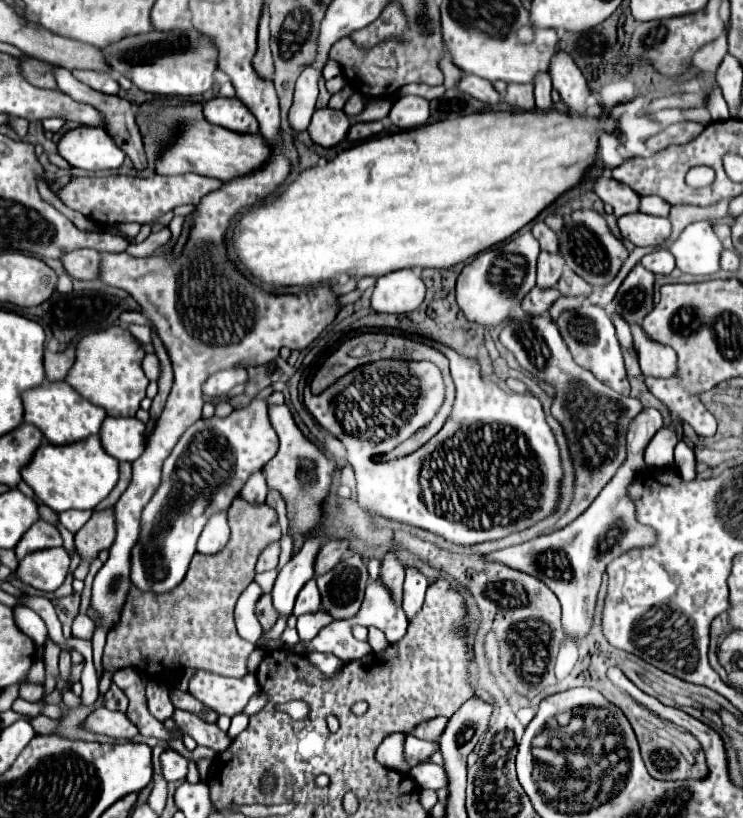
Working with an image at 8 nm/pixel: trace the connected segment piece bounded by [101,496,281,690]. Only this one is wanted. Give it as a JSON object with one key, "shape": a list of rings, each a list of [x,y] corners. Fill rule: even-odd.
{"shape":[[[241,496],[231,504],[227,512],[227,520],[231,528],[229,544],[219,554],[213,554],[213,556],[195,554],[191,560],[189,572],[185,574],[185,580],[181,580],[181,584],[177,584],[173,592],[165,592],[165,596],[153,596],[153,592],[141,592],[133,586],[129,588],[129,596],[121,612],[121,624],[113,628],[115,634],[107,636],[105,652],[101,658],[105,672],[137,668],[141,670],[141,674],[145,674],[145,678],[149,676],[149,680],[167,684],[169,690],[175,688],[175,680],[187,668],[211,670],[215,674],[233,676],[233,678],[241,678],[247,674],[247,658],[249,658],[249,652],[255,650],[255,646],[247,640],[243,642],[243,638],[237,634],[233,608],[241,592],[255,578],[255,562],[257,562],[259,552],[271,542],[277,542],[281,538],[281,528],[277,524],[277,514],[271,506],[267,504],[255,506],[255,504],[245,502]]]}

